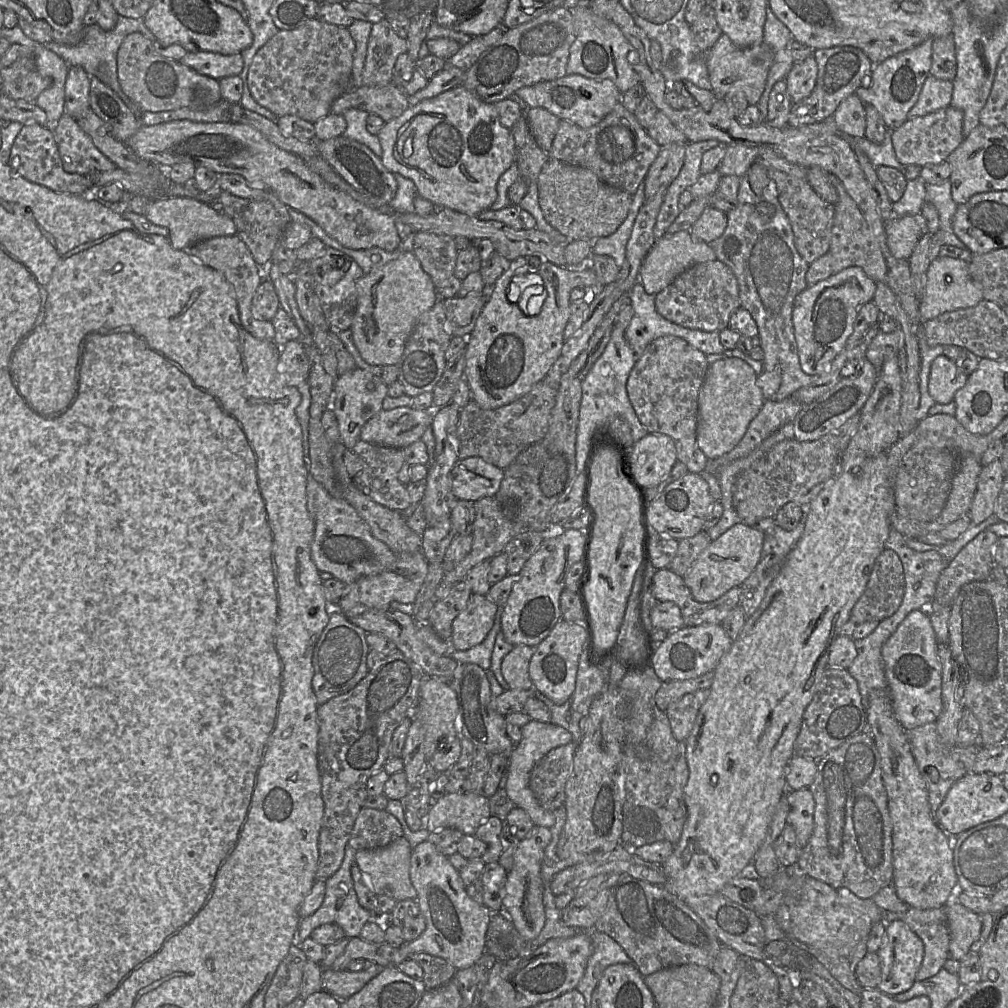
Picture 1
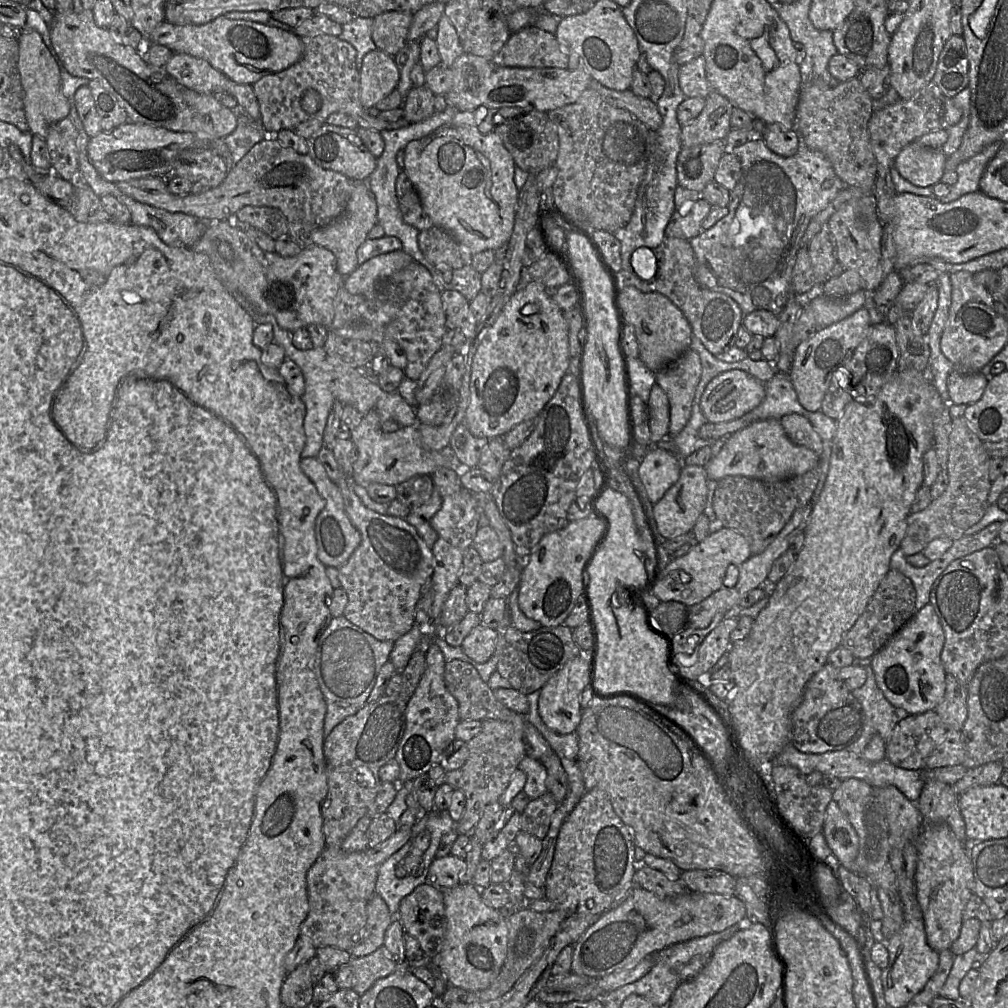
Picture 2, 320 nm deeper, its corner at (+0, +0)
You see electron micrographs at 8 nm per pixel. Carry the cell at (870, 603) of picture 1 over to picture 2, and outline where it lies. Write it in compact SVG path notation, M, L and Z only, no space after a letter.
M890 569L864 612L844 634L841 645L848 649L856 659L872 658L917 613L915 605L916 590L913 582L902 572Z

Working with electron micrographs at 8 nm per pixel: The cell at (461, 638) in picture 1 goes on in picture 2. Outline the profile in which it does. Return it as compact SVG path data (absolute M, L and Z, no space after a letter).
M480 624L466 636L461 647L477 663L487 662L494 654L498 633L496 629Z

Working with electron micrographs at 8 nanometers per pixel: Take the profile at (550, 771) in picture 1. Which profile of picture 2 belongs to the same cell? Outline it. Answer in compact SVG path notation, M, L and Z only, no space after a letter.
M549 791L538 798L531 799L521 813L521 830L540 840L544 839L558 805Z

